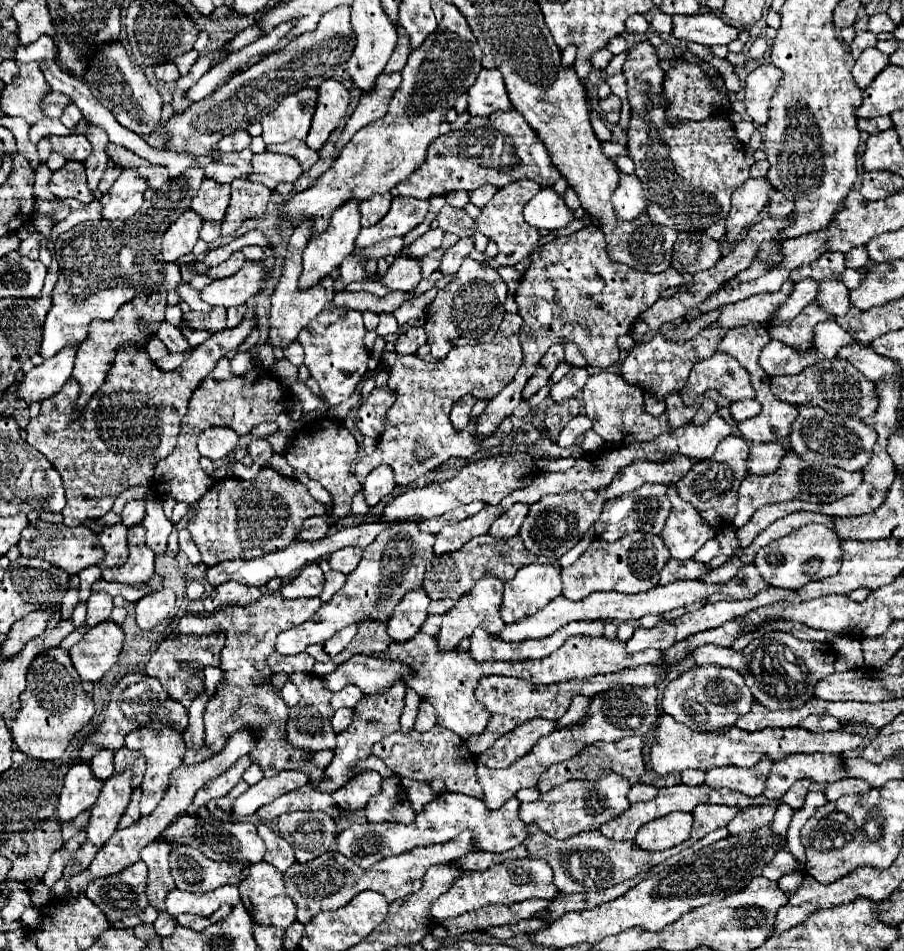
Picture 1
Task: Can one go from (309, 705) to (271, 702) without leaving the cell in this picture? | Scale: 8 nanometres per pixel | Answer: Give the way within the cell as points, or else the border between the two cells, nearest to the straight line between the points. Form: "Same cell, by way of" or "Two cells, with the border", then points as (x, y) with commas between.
Two cells, with the border (290, 708), (289, 720), (286, 724), (285, 743), (293, 747), (300, 747), (304, 750), (312, 752)

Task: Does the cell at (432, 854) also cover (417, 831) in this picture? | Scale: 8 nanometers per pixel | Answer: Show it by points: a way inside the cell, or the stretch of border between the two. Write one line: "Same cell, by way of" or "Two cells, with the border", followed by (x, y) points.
Two cells, with the border (374, 865), (389, 857), (408, 853), (415, 847), (446, 843), (458, 837), (462, 832), (473, 832), (472, 842), (476, 850)

